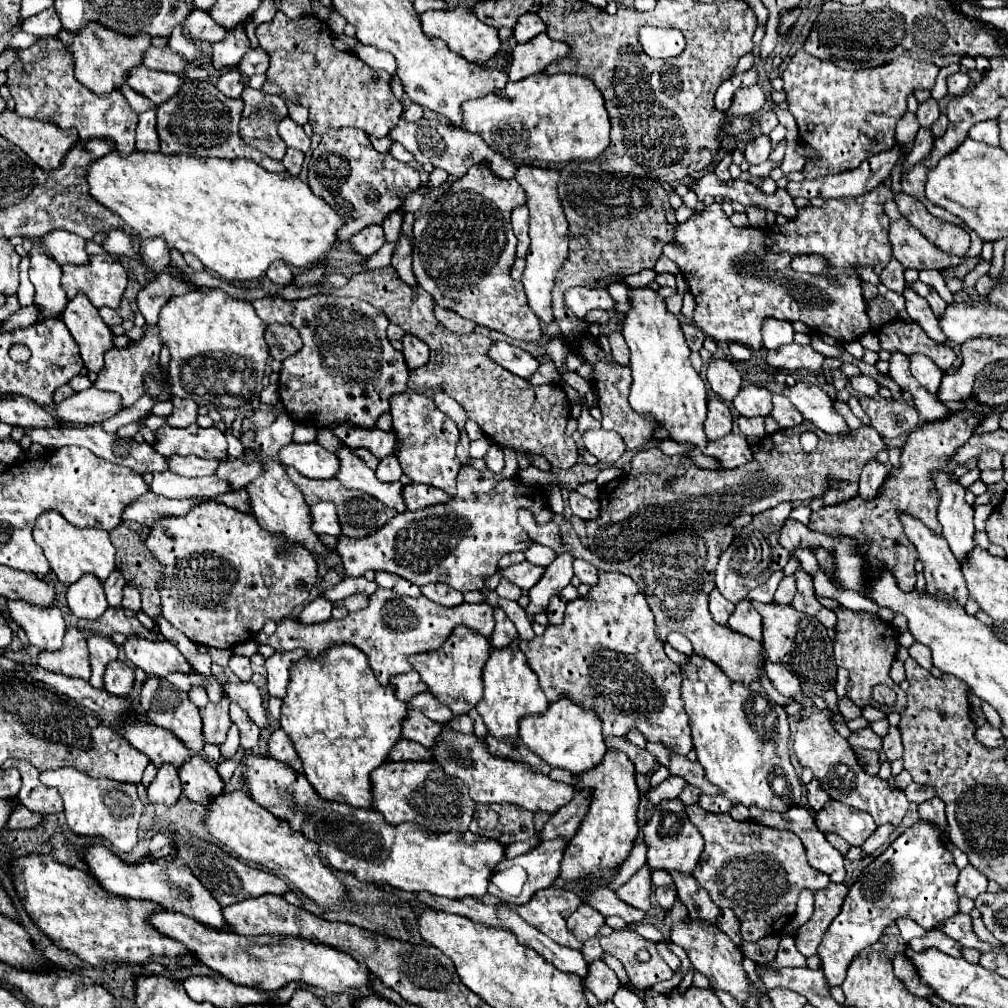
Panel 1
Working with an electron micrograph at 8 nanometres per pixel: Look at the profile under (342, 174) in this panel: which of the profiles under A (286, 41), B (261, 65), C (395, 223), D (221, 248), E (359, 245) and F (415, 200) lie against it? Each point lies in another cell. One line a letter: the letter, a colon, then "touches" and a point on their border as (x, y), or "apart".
A: touches (343, 127)
B: apart
C: touches (389, 214)
D: touches (331, 206)
E: touches (369, 225)
F: touches (405, 198)

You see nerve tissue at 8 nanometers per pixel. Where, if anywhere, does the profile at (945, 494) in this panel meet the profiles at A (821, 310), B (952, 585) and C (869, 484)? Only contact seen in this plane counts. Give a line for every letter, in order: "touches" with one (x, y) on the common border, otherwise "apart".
A: apart
B: touches (949, 547)
C: apart

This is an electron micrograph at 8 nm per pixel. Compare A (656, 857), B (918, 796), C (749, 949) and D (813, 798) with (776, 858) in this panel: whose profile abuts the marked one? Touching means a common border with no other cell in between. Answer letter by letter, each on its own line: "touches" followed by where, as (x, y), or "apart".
A: touches (701, 836)
B: apart
C: touches (761, 937)
D: apart

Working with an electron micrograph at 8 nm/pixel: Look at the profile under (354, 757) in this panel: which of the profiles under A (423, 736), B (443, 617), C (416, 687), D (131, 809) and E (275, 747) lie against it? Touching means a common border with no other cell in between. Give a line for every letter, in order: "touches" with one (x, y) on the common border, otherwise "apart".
A: touches (402, 725)
B: touches (361, 652)
C: touches (395, 694)
D: apart
E: touches (293, 746)

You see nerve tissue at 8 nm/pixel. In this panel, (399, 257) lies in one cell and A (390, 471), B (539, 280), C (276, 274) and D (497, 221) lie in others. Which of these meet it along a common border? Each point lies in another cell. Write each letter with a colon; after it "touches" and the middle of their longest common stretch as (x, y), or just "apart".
A: apart
B: apart
C: apart
D: touches (412, 267)

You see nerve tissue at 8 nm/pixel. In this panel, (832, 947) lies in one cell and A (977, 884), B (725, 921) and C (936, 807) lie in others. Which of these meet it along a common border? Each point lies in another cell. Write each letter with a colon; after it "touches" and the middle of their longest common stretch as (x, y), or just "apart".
A: touches (955, 885)
B: apart
C: touches (932, 824)

